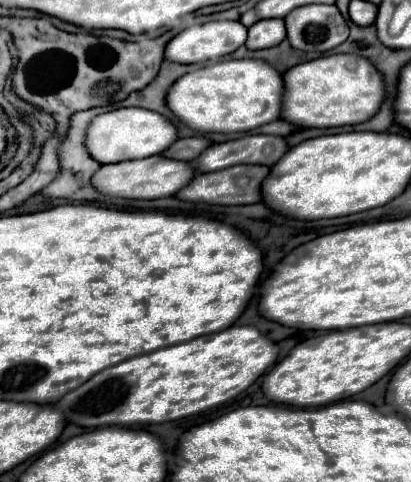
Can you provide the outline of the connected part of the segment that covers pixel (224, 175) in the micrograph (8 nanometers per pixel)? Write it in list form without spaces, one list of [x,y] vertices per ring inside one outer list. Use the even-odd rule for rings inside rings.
[[[234,165],[216,173],[196,173],[192,181],[180,189],[174,197],[190,203],[212,203],[212,205],[250,205],[260,201],[260,181],[268,173],[268,167],[260,165]]]

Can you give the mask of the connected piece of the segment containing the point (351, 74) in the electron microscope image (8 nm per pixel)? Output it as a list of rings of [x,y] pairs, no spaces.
[[[330,55],[300,63],[284,75],[280,119],[298,127],[342,127],[376,115],[384,99],[384,81],[376,67],[356,55]]]

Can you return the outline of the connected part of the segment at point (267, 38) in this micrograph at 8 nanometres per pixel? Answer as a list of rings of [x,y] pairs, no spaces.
[[[268,19],[268,21],[258,21],[248,29],[248,41],[246,47],[256,51],[256,49],[268,49],[278,45],[284,37],[284,21],[282,19]]]

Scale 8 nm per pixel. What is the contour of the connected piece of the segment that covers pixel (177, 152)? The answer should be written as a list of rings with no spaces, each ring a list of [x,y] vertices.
[[[204,137],[178,139],[178,141],[174,141],[166,151],[162,151],[162,157],[166,157],[166,159],[176,159],[176,161],[192,161],[192,159],[198,157],[208,145],[210,145],[210,141],[204,139]]]

